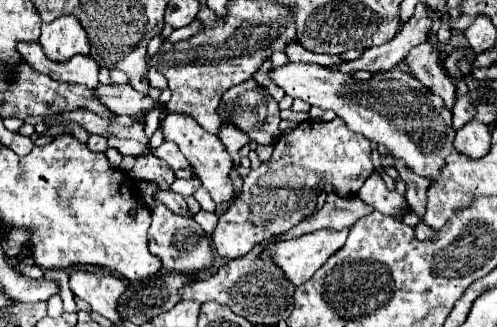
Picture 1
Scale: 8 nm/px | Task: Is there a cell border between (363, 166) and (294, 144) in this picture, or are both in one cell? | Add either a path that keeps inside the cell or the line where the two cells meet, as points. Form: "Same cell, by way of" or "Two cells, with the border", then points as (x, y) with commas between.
Same cell, by way of (328, 165)

